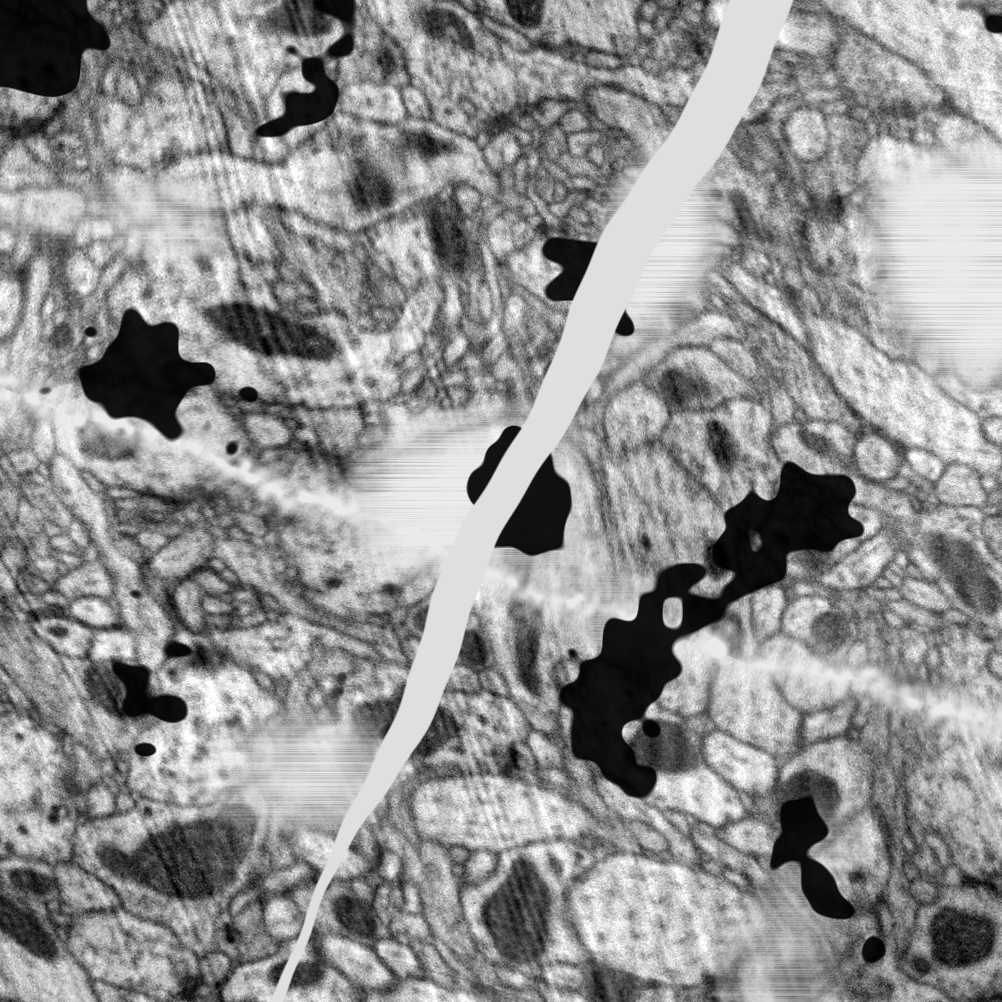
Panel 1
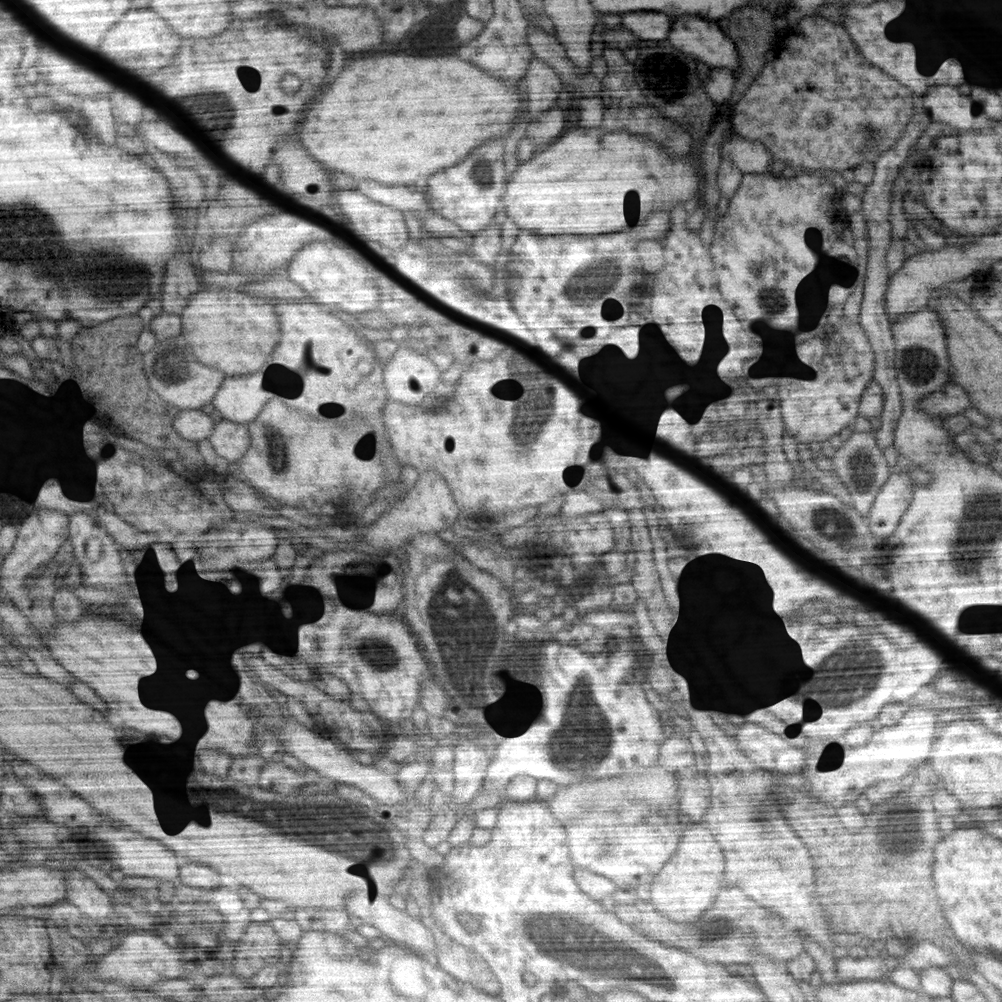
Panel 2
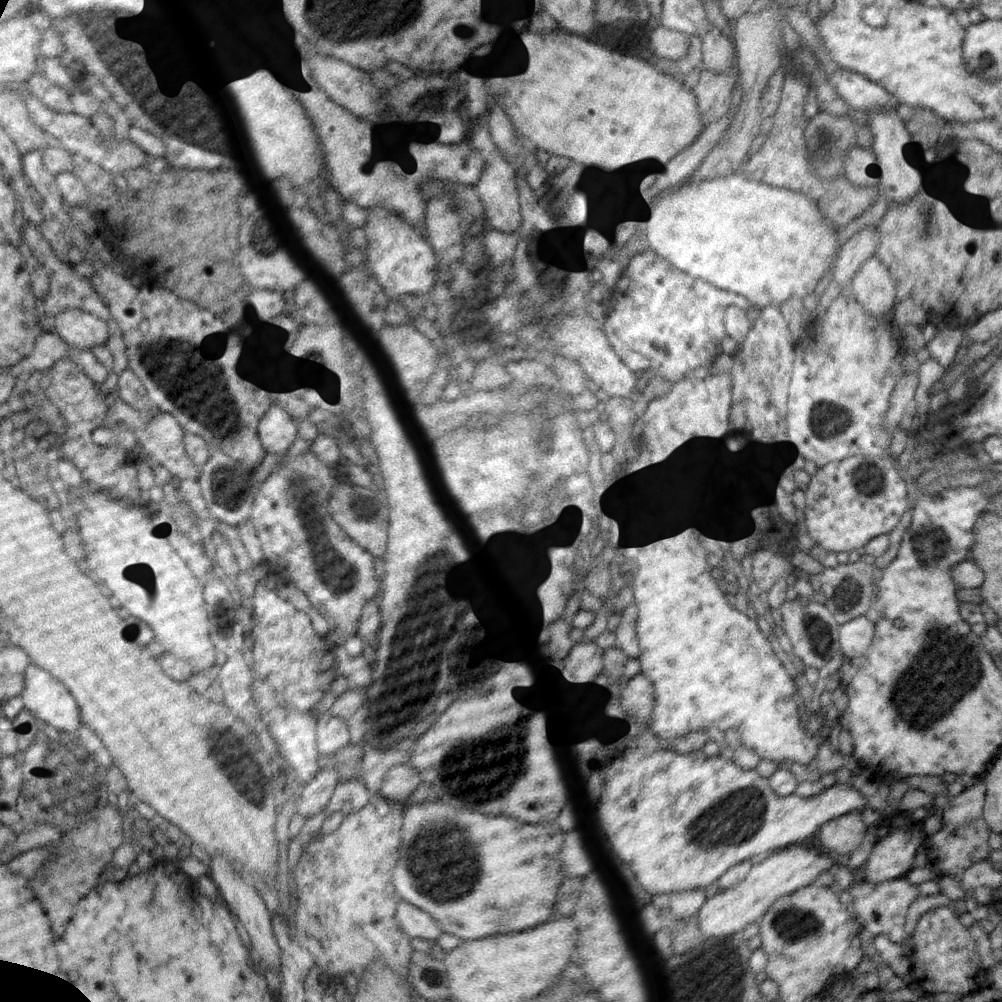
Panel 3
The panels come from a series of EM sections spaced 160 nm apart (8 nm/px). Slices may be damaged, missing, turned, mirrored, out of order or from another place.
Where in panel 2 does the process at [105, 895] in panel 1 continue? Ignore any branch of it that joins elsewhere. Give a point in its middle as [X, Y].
[944, 104]

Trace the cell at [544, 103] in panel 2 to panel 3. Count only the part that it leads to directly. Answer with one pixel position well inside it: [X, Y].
[713, 91]

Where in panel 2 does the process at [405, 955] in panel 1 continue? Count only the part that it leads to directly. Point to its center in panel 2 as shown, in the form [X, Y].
[649, 27]

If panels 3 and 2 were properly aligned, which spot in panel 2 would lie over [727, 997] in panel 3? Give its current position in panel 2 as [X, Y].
[927, 834]

